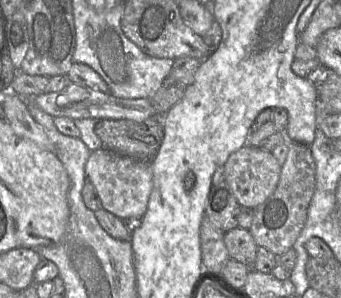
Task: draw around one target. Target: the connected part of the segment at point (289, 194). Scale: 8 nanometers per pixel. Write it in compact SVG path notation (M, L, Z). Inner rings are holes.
M289 142L287 158L281 168L280 179L274 193L254 208L249 231L258 247L264 247L275 255L281 255L293 248L307 221L308 209L315 189L316 163L310 146Z

